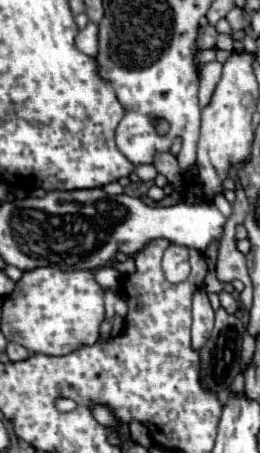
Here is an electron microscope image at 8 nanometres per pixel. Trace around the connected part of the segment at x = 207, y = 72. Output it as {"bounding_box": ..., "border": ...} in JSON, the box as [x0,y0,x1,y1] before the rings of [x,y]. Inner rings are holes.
{"bounding_box":[199,62,221,106],"border":[[[209,62],[199,70],[199,104],[207,106],[211,100],[211,94],[221,78],[221,64],[219,62]]]}

